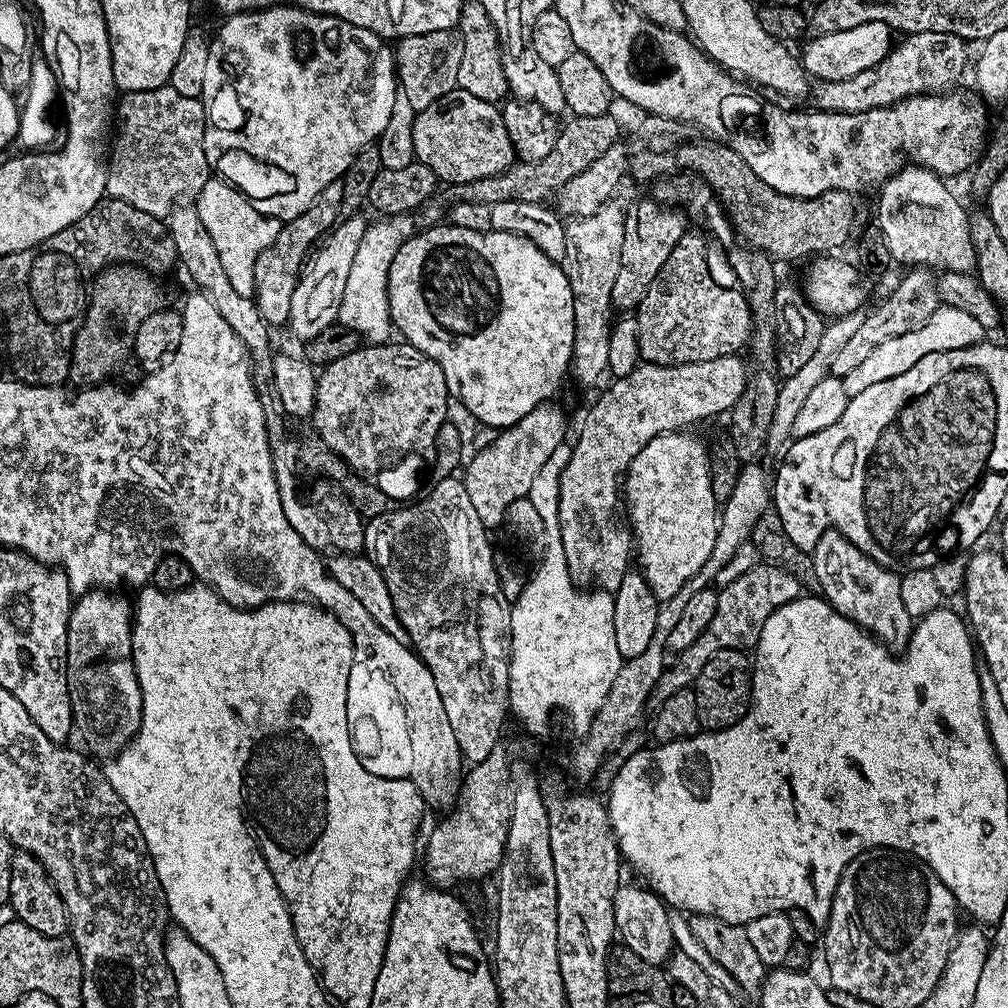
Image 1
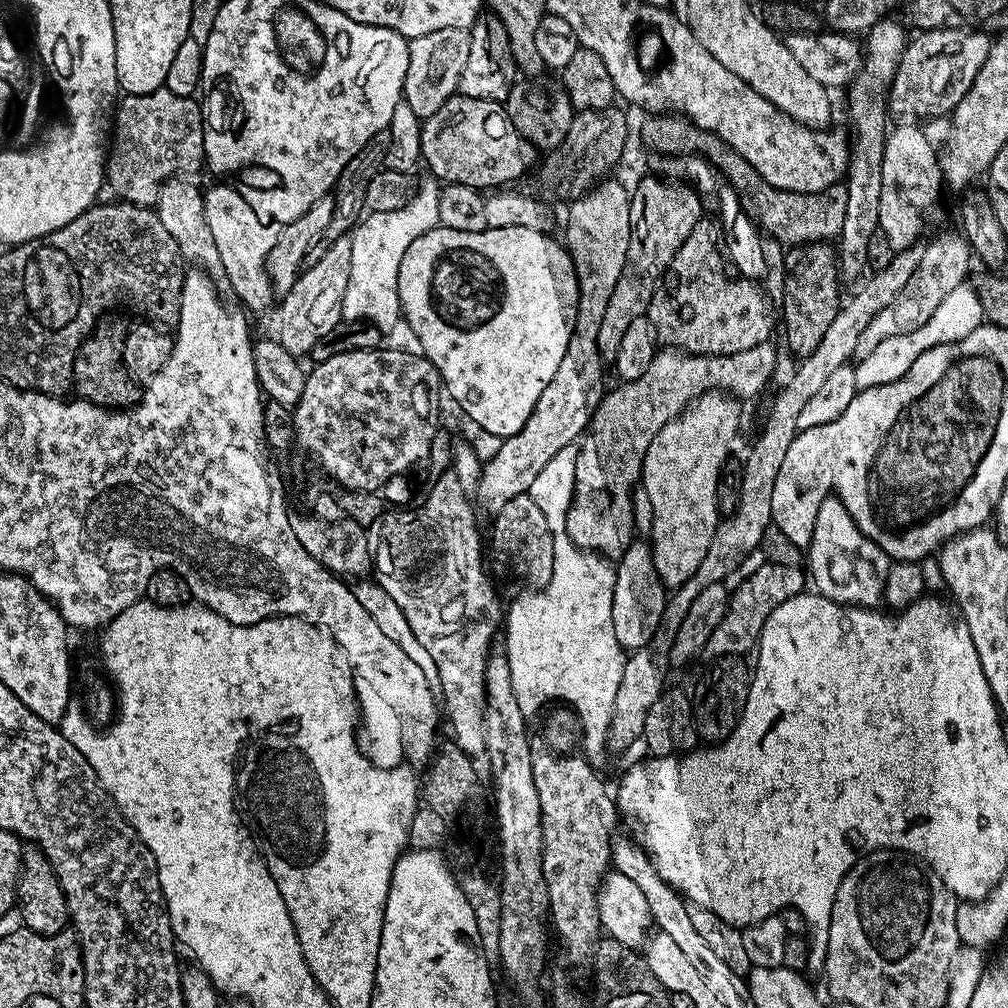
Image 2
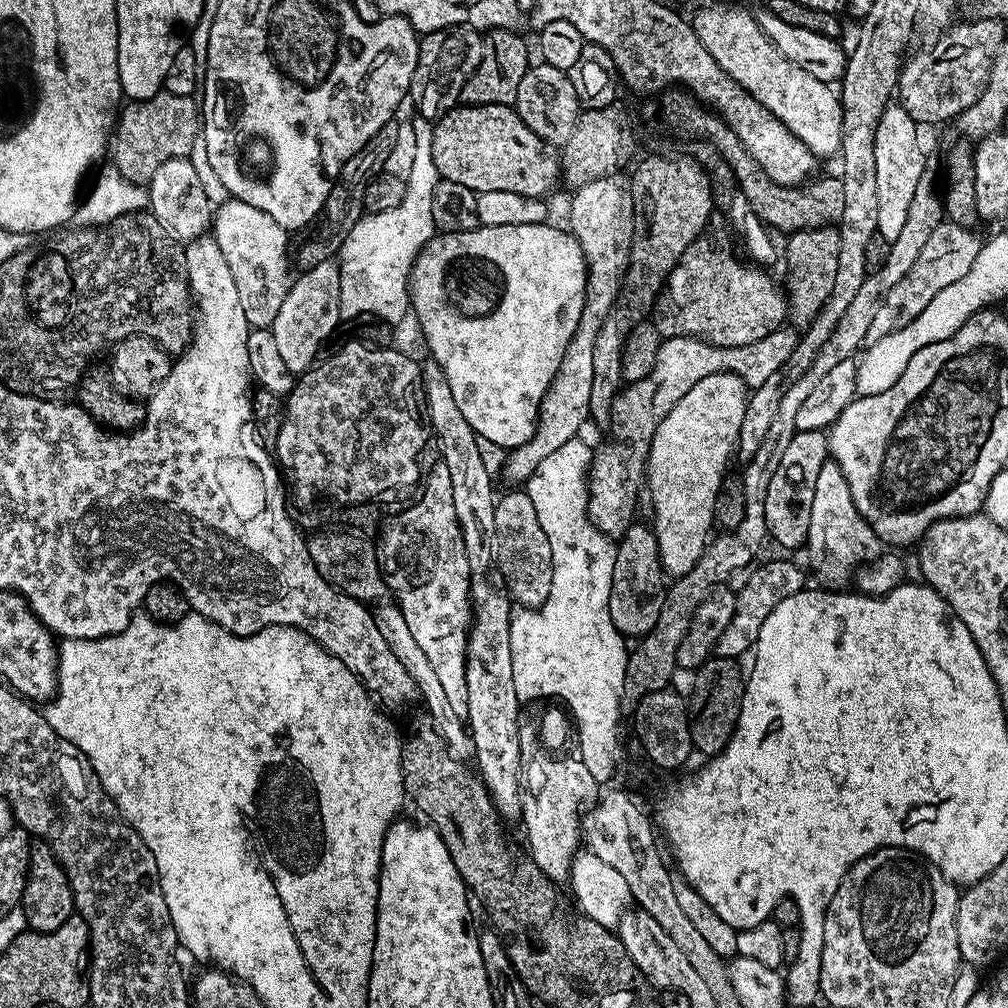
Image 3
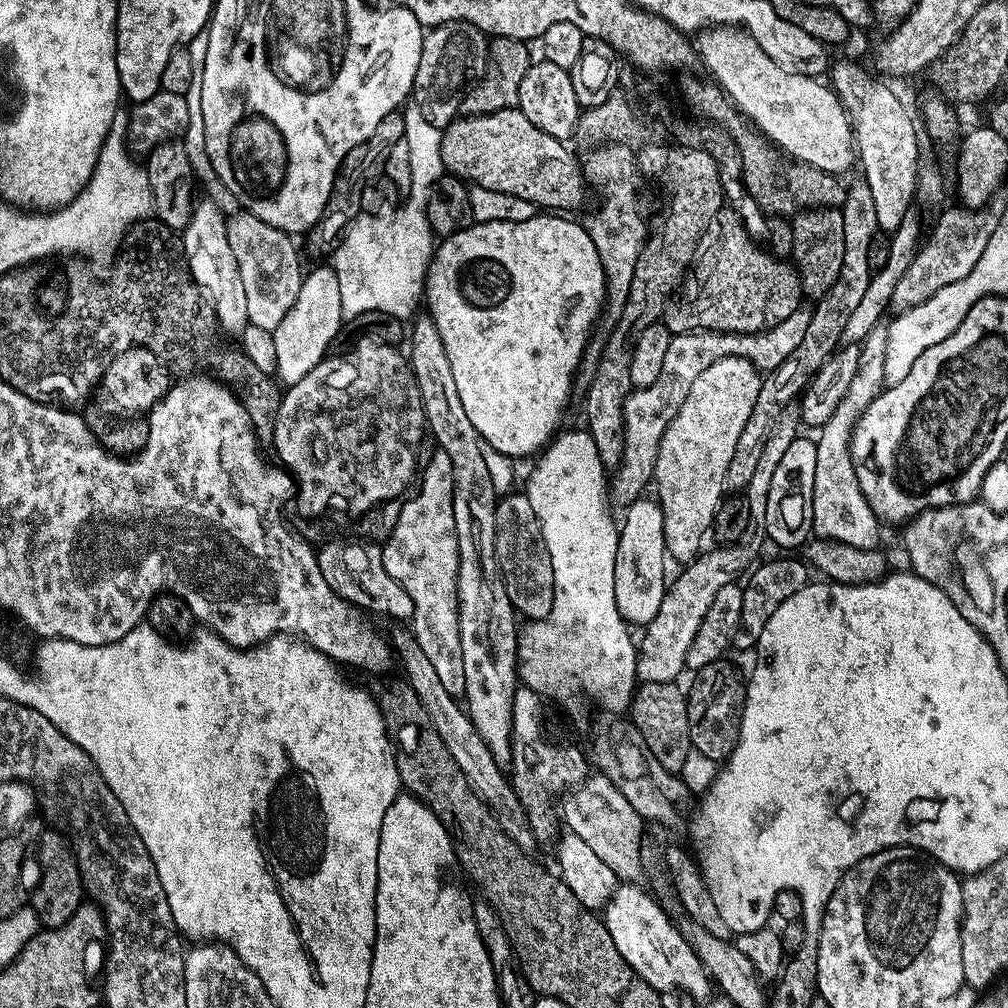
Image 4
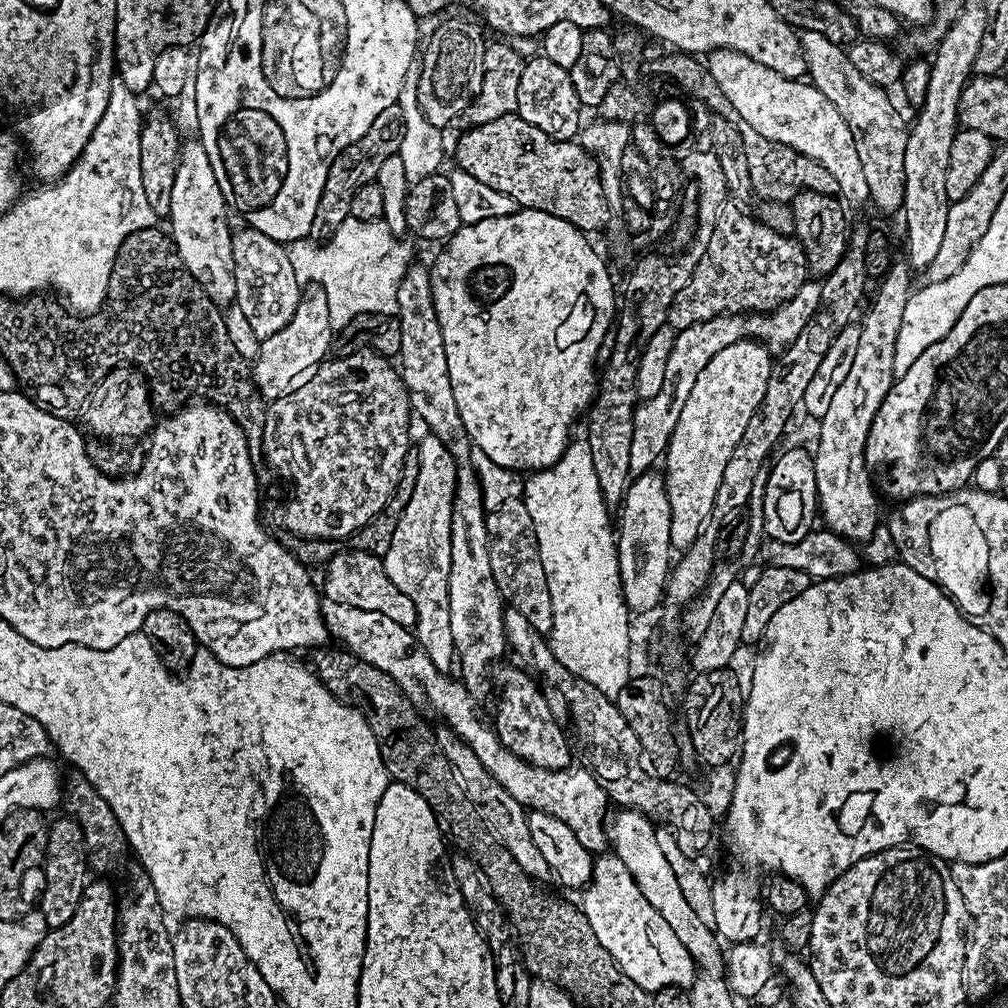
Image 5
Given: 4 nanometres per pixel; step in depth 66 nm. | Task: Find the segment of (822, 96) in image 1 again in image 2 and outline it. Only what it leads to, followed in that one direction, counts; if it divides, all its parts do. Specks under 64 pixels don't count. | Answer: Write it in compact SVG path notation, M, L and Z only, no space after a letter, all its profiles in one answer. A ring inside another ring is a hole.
M931 28L905 45L888 89L889 109L906 118L945 117L970 90L991 46L991 37L980 30Z

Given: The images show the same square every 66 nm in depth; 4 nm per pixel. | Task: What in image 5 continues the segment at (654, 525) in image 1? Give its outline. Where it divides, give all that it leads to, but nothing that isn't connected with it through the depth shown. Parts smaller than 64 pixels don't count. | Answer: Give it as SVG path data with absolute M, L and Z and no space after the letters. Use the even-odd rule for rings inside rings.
M749 338L726 346L726 350L718 350L718 354L706 362L706 370L698 374L698 382L694 382L694 390L690 390L690 398L686 398L686 406L682 406L678 426L674 426L674 434L662 457L666 498L670 498L673 549L689 548L709 523L726 462L730 462L734 446L738 446L750 418L754 418L762 394L766 394L773 363L773 353L761 341Z

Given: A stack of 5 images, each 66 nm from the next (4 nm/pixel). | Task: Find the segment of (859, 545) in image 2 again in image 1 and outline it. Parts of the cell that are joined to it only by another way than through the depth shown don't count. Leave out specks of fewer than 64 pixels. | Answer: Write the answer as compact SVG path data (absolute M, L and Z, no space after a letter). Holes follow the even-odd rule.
M835 530L823 532L810 555L819 591L830 607L875 636L885 648L907 649L912 638L914 617L908 613L906 606L902 606L900 576L897 573L862 554L858 546L851 544L841 532Z

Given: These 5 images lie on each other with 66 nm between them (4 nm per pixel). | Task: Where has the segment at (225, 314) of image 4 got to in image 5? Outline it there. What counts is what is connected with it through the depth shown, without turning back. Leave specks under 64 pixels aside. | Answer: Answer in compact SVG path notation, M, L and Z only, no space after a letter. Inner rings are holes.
M198 138L185 139L181 143L172 186L168 189L166 211L172 219L170 235L176 243L178 254L182 262L186 262L192 277L203 286L205 294L221 306L235 301L236 279L232 257L234 228L228 225L230 209L224 203L218 178L214 178L214 166L210 166L206 146L202 146Z

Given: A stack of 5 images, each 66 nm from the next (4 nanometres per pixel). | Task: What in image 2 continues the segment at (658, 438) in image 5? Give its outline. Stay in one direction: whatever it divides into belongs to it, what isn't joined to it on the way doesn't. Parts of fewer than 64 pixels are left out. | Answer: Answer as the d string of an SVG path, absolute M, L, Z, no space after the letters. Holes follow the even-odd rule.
M771 343L759 344L750 350L742 350L742 354L729 356L693 356L691 352L679 350L660 350L646 374L642 378L623 381L613 390L605 391L600 404L592 413L592 421L578 444L576 465L574 466L574 494L570 502L570 510L566 514L566 530L570 538L579 548L588 552L599 552L605 558L618 558L634 543L632 536L636 532L636 512L632 509L632 487L637 487L644 470L646 450L650 450L650 442L670 421L679 416L693 400L697 400L704 392L717 390L731 394L741 401L747 402L756 396L772 380L776 372L776 352Z

